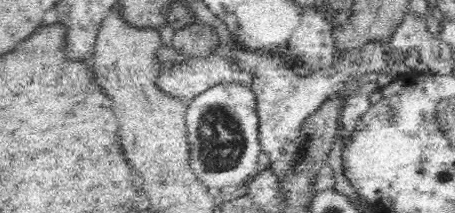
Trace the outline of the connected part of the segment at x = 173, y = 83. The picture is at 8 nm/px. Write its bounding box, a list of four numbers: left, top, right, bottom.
[154,55,252,104]

